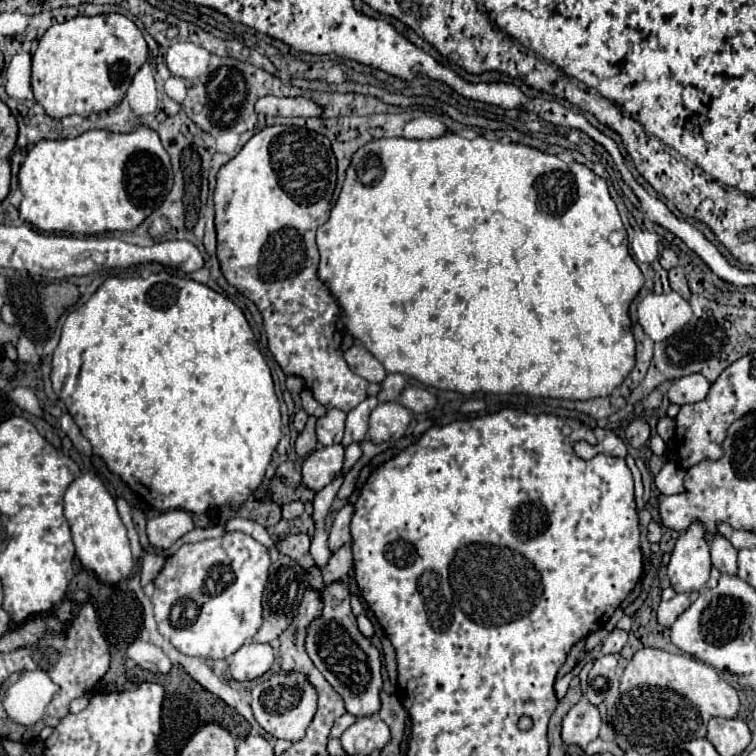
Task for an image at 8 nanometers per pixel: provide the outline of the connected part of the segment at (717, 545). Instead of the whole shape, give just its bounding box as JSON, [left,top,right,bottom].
[711,534,737,574]

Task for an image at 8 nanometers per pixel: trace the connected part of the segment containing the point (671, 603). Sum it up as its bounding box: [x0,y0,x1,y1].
[657,592,699,628]

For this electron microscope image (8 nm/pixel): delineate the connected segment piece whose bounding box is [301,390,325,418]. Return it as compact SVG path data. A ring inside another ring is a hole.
M303 390L303 392L301 392L301 402L303 402L305 412L311 414L311 416L315 416L315 418L319 418L319 416L325 414L325 408L323 408L323 406L321 406L313 396L311 396L309 390Z

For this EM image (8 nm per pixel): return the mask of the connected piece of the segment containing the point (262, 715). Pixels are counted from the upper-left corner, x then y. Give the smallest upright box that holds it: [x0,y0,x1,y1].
[251,672,317,742]

